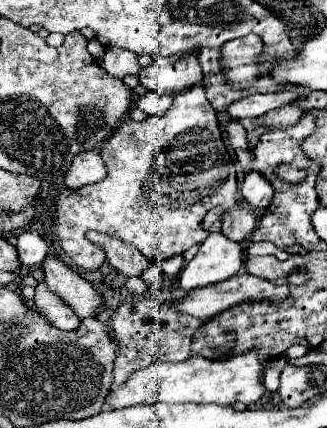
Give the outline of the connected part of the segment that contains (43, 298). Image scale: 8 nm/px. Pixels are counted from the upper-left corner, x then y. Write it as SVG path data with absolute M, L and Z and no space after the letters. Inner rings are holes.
M33 273L37 279L37 287L35 287L35 307L39 309L39 313L55 327L61 327L65 331L73 331L79 327L79 319L77 315L73 315L71 307L65 307L65 303L61 303L61 299L57 299L57 295L53 295L53 291L49 291L49 287L45 287L43 281L43 273Z

